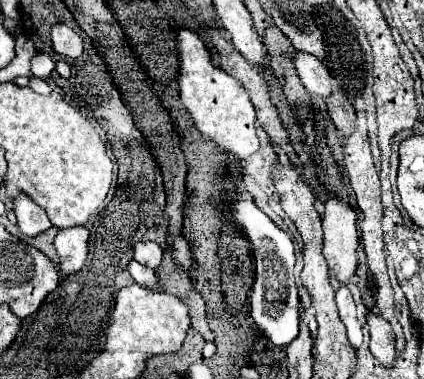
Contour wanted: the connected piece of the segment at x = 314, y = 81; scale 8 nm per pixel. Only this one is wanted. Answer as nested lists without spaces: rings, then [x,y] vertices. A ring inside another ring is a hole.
[[[294,52],[292,62],[296,66],[296,72],[298,72],[304,88],[310,94],[326,98],[336,88],[333,78],[330,76],[330,72],[328,72],[328,68],[314,54]]]

